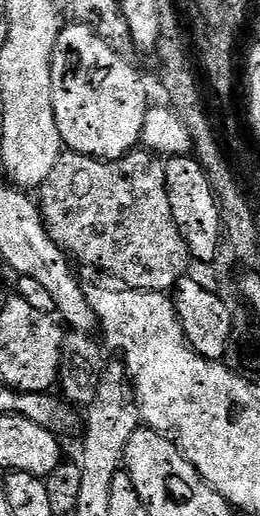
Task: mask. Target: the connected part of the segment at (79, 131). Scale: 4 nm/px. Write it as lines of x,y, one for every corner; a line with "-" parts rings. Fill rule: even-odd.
66,25
57,37
51,68
55,124
59,128
62,143
72,153
108,160
123,158
138,149
151,101
149,102
149,90
145,87
140,72
128,62
129,60
124,54
116,54
89,26

